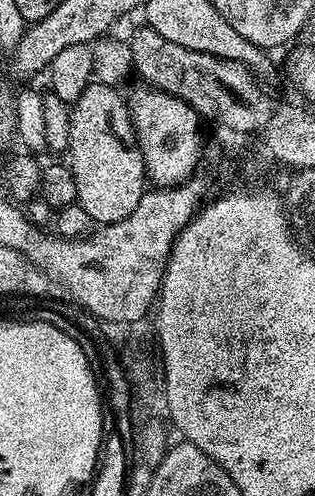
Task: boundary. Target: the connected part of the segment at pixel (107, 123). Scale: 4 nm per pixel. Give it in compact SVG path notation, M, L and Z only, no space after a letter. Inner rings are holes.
M91 81L70 106L68 165L76 180L77 204L94 224L119 222L132 216L132 208L140 204L148 189L142 153L123 122L129 119L130 108L127 99L123 95L121 98L116 90L102 81Z

